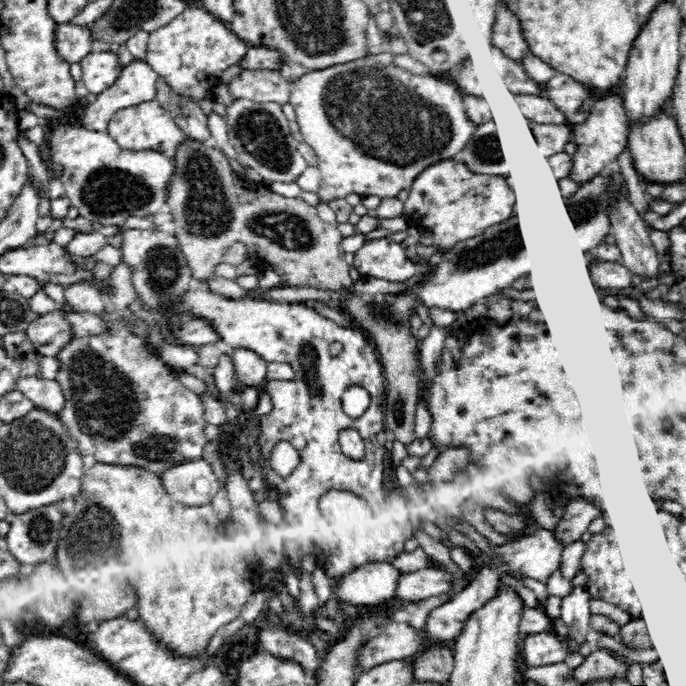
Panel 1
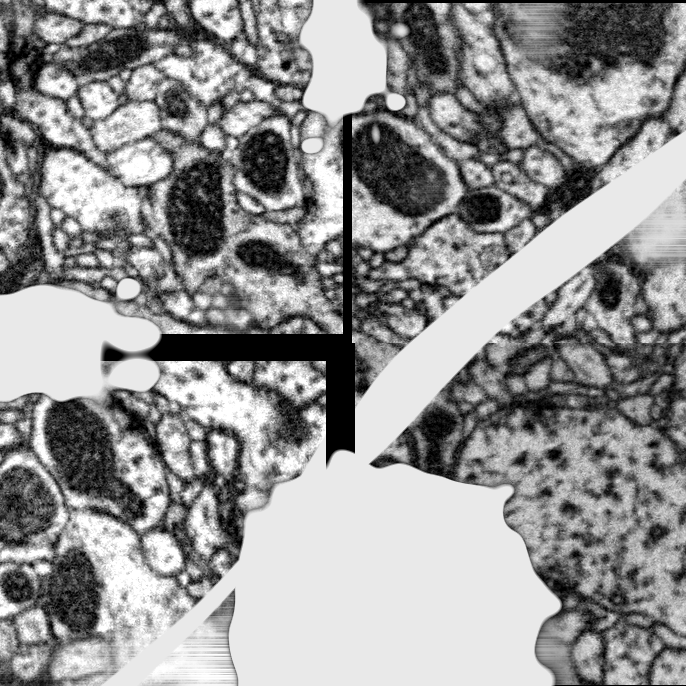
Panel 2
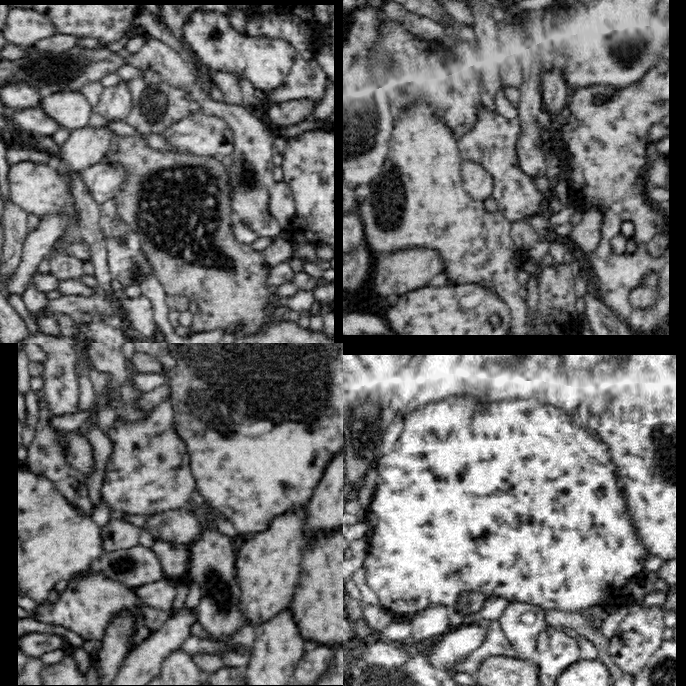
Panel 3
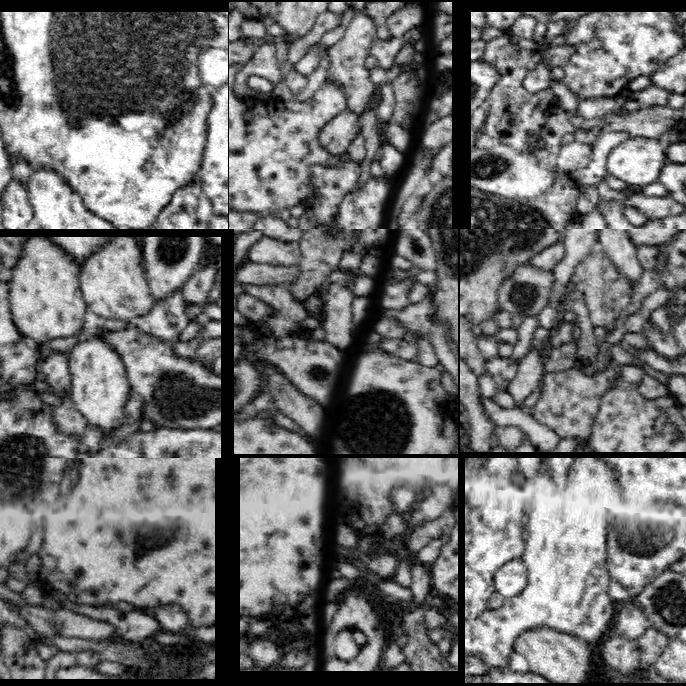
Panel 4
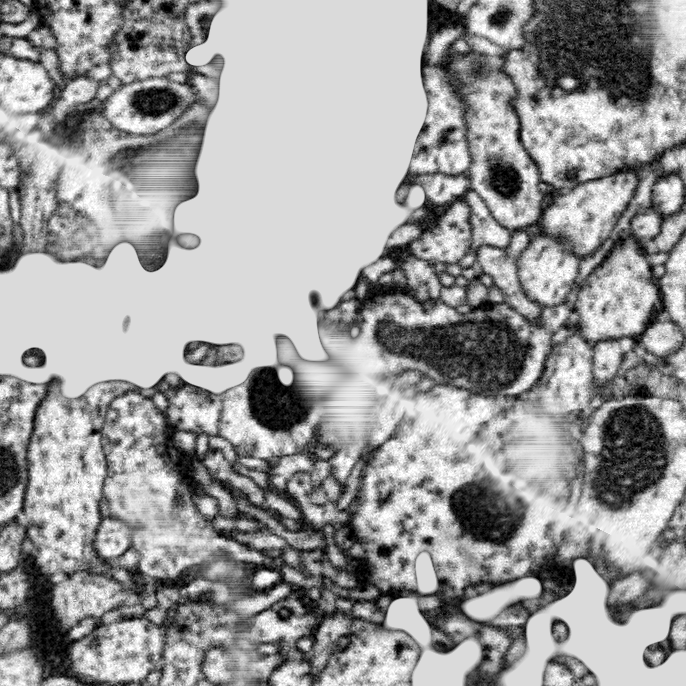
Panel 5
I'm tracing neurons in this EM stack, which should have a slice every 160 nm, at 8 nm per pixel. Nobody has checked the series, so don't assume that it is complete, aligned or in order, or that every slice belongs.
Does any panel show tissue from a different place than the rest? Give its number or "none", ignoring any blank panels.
none

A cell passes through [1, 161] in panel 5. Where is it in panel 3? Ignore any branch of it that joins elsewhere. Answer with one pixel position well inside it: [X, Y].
[36, 188]

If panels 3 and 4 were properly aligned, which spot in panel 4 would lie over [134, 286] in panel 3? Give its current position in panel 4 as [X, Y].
[533, 319]

